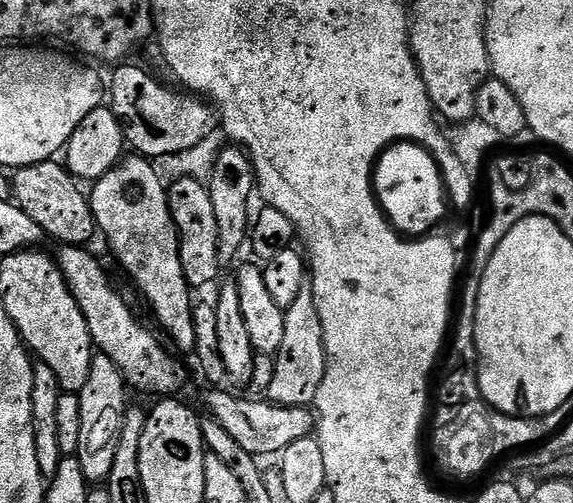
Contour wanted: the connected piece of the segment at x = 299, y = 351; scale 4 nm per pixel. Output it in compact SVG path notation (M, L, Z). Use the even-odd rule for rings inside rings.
M306 286L302 294L298 294L294 306L285 311L284 321L286 335L280 351L274 356L276 361L274 378L270 382L266 396L273 404L303 408L315 401L328 369L328 347L324 345L322 318L318 316L318 306L311 287Z

